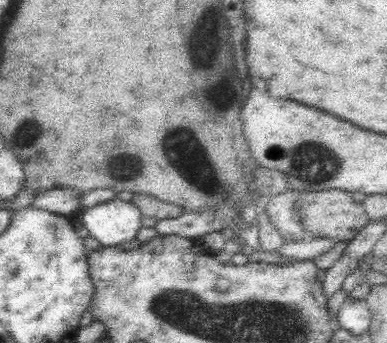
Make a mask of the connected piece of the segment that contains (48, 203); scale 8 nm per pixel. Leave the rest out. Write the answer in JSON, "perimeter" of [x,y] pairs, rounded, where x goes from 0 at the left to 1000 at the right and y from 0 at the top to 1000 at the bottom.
{"perimeter":[[[160,548],[98,557],[90,563],[80,601],[70,601],[67,606],[111,609],[121,612],[124,621],[173,630],[173,624],[189,624],[189,618],[212,609],[204,603],[204,571],[212,563],[209,557],[199,557],[199,551]]]}

